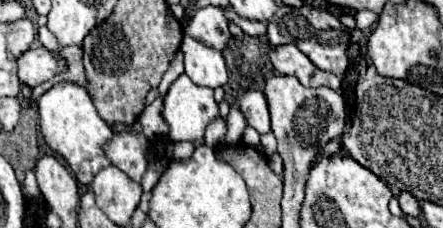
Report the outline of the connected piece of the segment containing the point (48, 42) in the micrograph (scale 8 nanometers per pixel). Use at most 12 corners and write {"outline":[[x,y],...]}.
{"outline":[[47,26],[37,30],[45,48],[57,50],[57,40]]}

